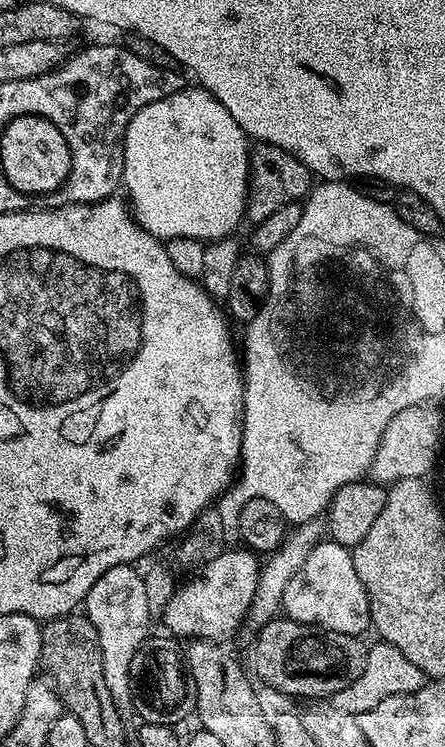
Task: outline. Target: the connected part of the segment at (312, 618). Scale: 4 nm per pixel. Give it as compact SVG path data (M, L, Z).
M331 538L321 539L314 550L310 550L310 558L302 562L302 570L290 578L282 612L289 620L363 637L364 631L372 628L372 611L366 586L362 586L362 578L358 578L358 570L354 570L351 551Z

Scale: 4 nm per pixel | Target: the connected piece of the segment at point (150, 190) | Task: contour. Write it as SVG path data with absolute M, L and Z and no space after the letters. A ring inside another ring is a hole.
M199 86L181 87L179 92L170 94L158 102L150 102L130 118L126 126L124 135L124 182L123 191L128 191L126 195L127 203L130 205L130 211L136 221L144 227L151 236L155 236L161 242L167 242L176 238L188 238L199 240L201 242L211 242L221 240L224 237L231 237L236 227L239 226L240 220L245 219L246 209L248 207L248 154L250 151L249 137L245 136L242 126L234 122L230 115L230 110L218 102L205 88Z

